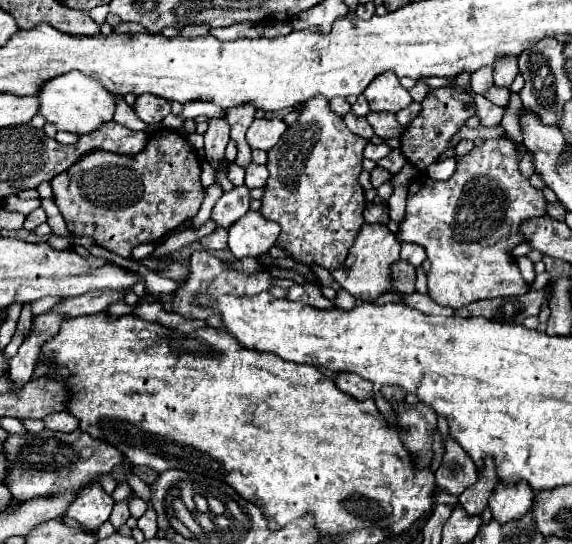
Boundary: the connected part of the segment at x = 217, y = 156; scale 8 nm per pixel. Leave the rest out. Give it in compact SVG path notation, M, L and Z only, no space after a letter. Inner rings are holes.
M210 118L204 140L206 140L206 144L204 144L206 160L218 170L218 162L224 158L226 144L230 140L230 126L228 126L226 118Z

